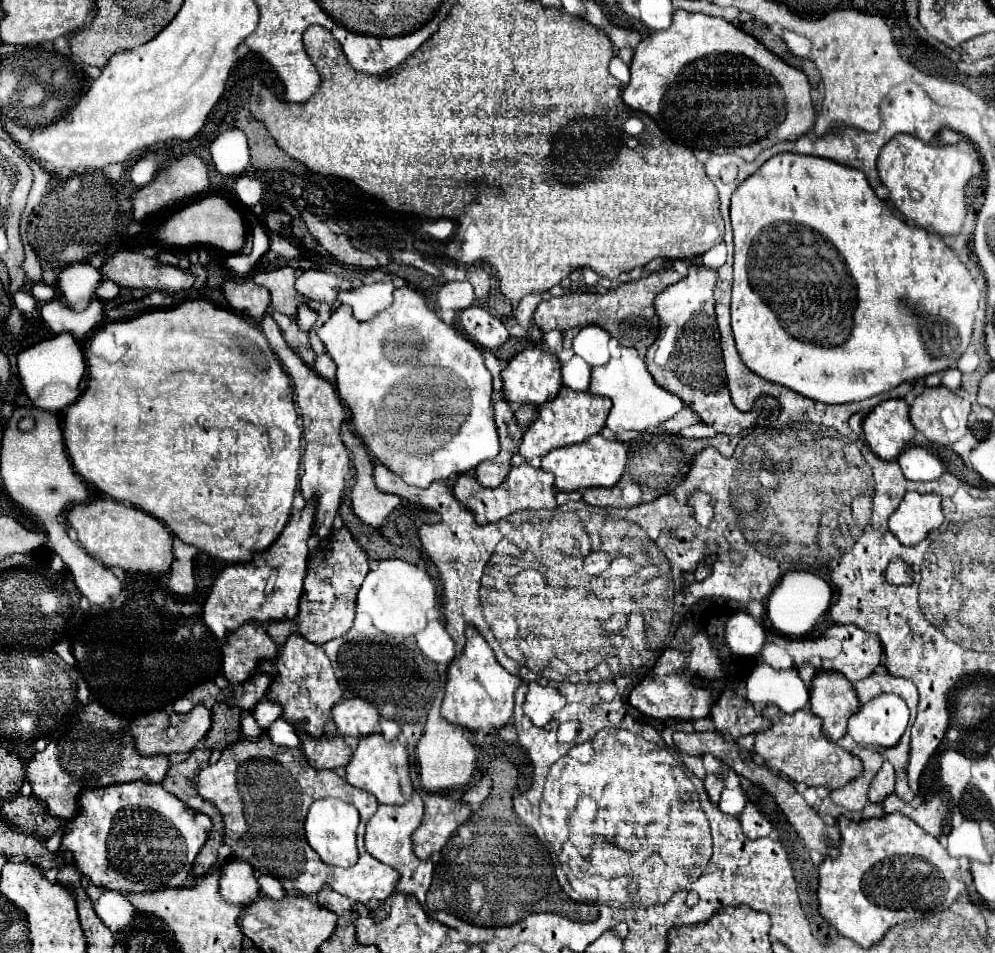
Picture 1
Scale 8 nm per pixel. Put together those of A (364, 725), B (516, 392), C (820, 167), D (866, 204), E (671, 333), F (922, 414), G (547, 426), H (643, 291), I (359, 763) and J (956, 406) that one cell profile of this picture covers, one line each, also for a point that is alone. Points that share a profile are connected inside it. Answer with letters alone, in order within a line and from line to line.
A
B
C D
E
F J
G
H
I

